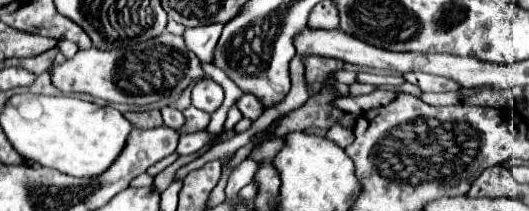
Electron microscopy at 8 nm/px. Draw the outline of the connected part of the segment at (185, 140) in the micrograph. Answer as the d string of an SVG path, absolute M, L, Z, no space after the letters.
M206 129L204 131L196 131L196 133L190 133L190 135L180 135L180 143L178 143L178 153L180 155L190 155L190 153L196 153L198 149L202 149L204 145L212 143L214 139L218 139L224 131L220 133L208 133Z

